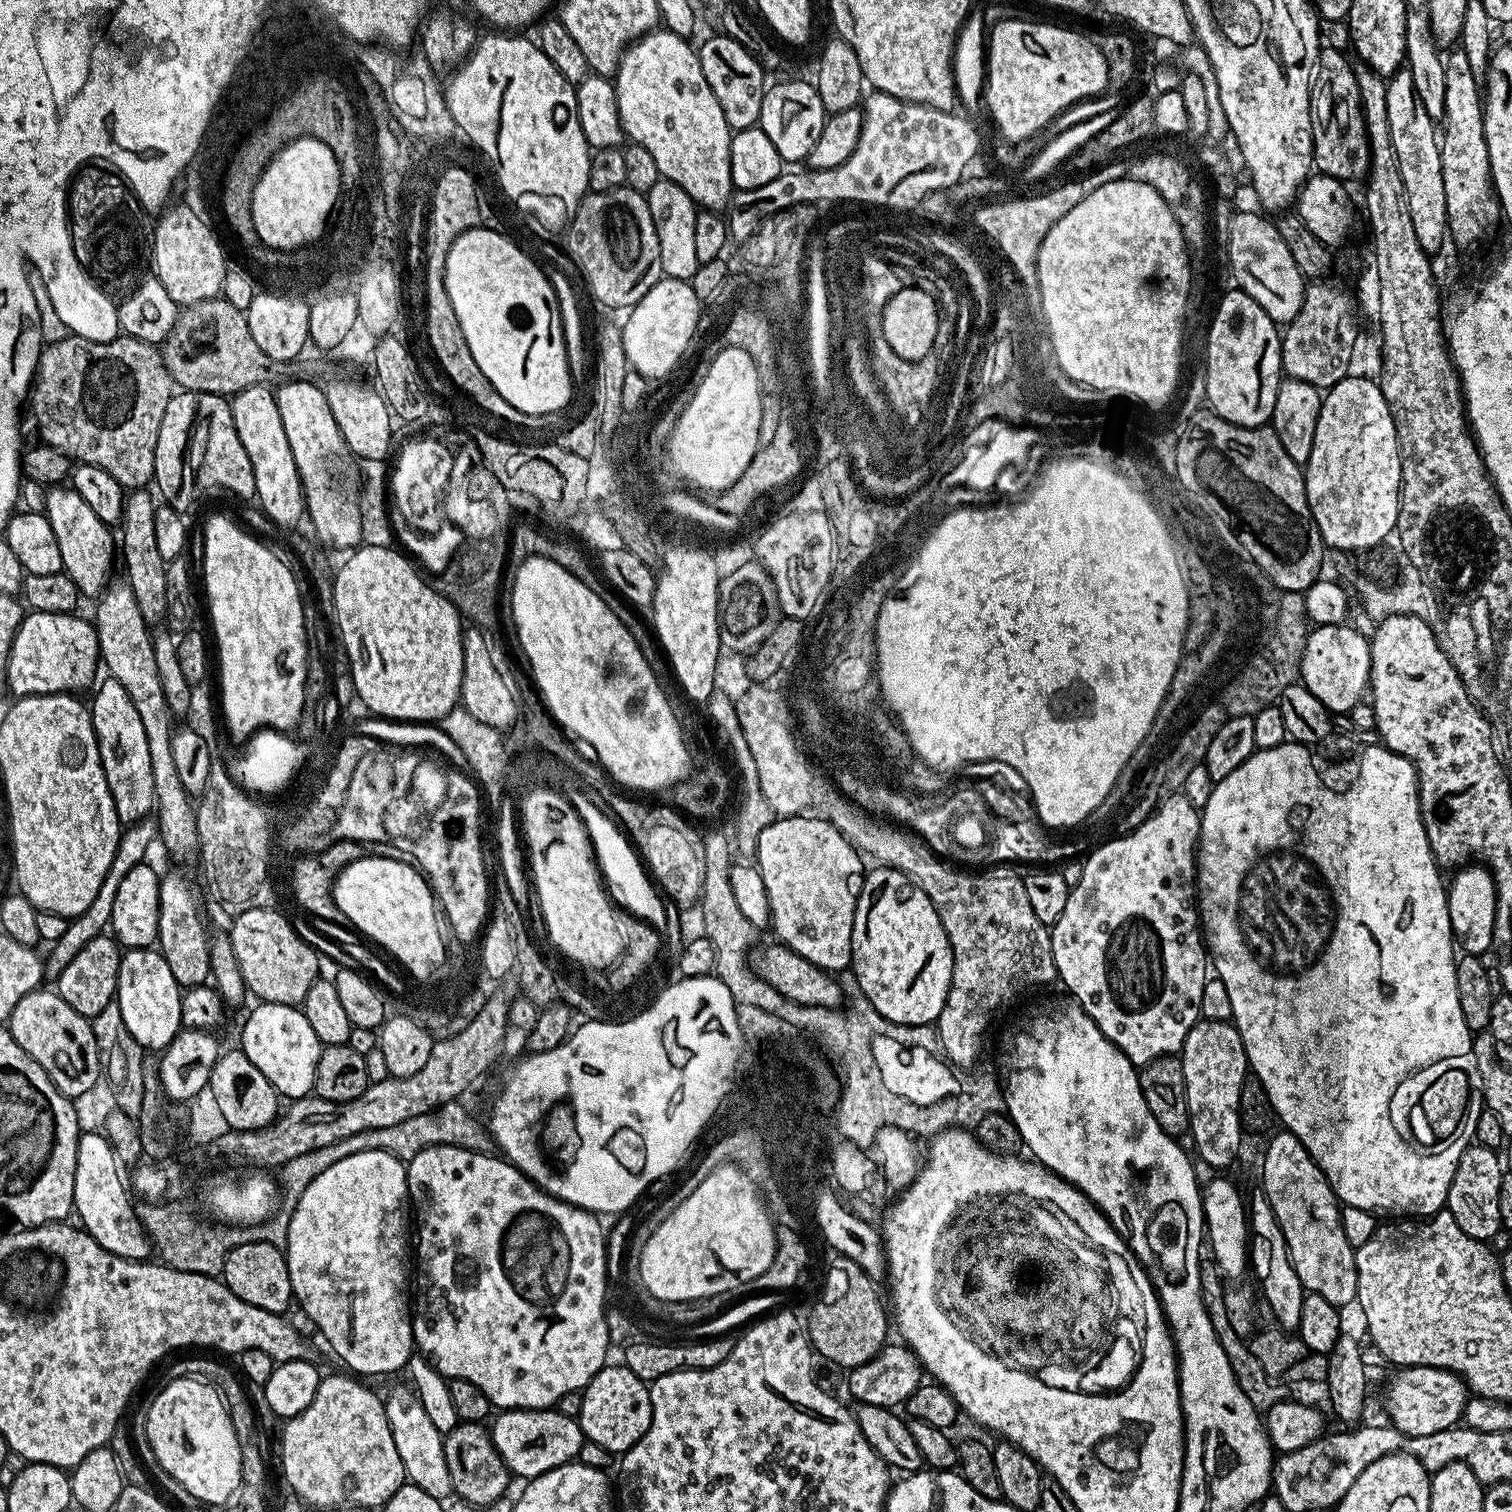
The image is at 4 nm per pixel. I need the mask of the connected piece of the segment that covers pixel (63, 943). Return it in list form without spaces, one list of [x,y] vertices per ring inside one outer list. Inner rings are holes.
[[[148,817],[138,821],[136,824],[129,825],[120,836],[118,850],[115,851],[114,860],[111,863],[110,870],[107,871],[106,878],[103,879],[102,887],[98,890],[98,895],[90,906],[82,913],[75,917],[68,925],[65,934],[58,940],[56,944],[51,945],[50,954],[45,955],[44,977],[48,980],[55,980],[60,976],[62,970],[70,964],[75,954],[78,954],[82,947],[86,946],[86,942],[90,942],[98,935],[101,935],[111,923],[114,899],[118,894],[119,883],[122,882],[126,874],[134,868],[134,866],[143,863],[147,859],[147,852],[153,842],[159,837],[159,823],[153,818]]]

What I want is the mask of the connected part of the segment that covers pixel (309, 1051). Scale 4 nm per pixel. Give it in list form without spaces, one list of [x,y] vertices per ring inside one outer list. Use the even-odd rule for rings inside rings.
[[[260,1002],[255,1006],[257,1008],[244,1020],[244,1029],[238,1041],[246,1058],[250,1058],[250,1062],[254,1062],[262,1074],[266,1074],[266,1082],[270,1082],[281,1097],[293,1101],[313,1095],[322,1045],[310,1022],[306,1022],[306,1014],[299,1007],[281,1004]]]

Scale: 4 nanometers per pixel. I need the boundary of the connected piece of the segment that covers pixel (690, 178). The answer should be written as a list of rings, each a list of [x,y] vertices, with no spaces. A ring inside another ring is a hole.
[[[653,30],[635,44],[629,44],[614,77],[618,114],[622,114],[625,137],[650,150],[663,179],[682,186],[701,209],[723,213],[732,203],[734,191],[730,174],[730,146],[734,132],[728,127],[722,106],[718,106],[718,98],[714,98],[714,90],[710,90],[702,75],[697,49],[688,44],[691,43],[685,37],[667,30]]]

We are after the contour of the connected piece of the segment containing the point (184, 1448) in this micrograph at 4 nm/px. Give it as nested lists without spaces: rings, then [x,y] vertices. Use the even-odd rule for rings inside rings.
[[[192,1374],[170,1380],[169,1384],[153,1398],[148,1410],[146,1409],[145,1422],[149,1446],[153,1448],[154,1456],[162,1470],[177,1479],[201,1505],[227,1504],[241,1490],[243,1454],[220,1391],[207,1379],[197,1378]]]

